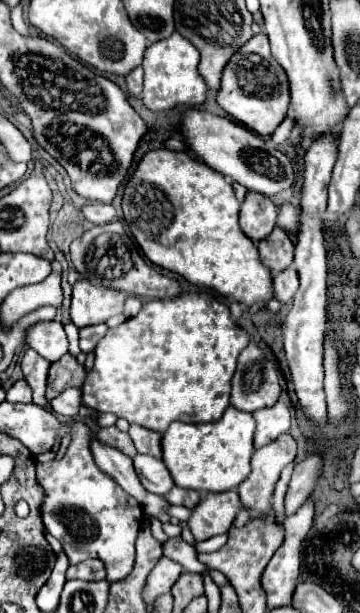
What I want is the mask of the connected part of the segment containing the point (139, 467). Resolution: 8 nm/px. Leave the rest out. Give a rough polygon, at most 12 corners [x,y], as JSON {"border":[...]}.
{"border":[[138,453],[134,469],[150,493],[174,487],[162,459]]}

